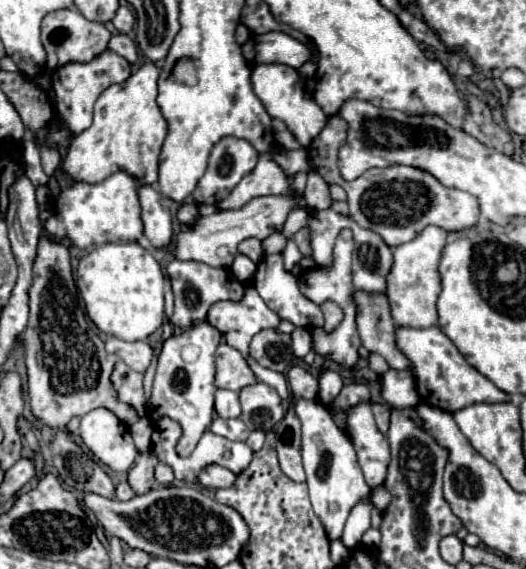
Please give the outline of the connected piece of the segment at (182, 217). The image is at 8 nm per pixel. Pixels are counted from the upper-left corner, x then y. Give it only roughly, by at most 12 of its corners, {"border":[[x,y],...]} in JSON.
{"border":[[198,204],[178,208],[180,224],[192,226],[200,218]]}

